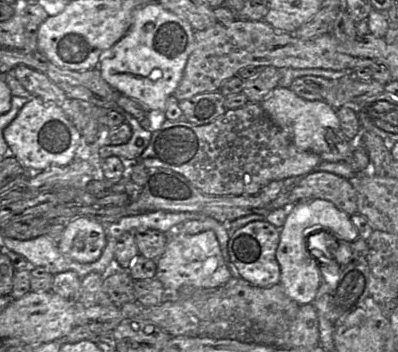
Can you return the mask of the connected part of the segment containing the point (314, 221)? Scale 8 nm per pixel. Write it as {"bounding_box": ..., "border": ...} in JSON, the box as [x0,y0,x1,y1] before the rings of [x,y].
{"bounding_box":[276,199,359,305],"border":[[[312,199],[288,209],[286,221],[283,228],[281,228],[276,258],[281,268],[280,285],[286,295],[299,305],[314,303],[320,287],[319,265],[308,250],[307,240],[310,235],[322,236],[324,229],[332,230],[339,240],[353,242],[359,238],[359,232],[353,225],[351,216],[339,210],[329,201]]]}

